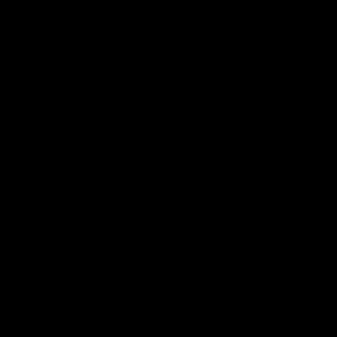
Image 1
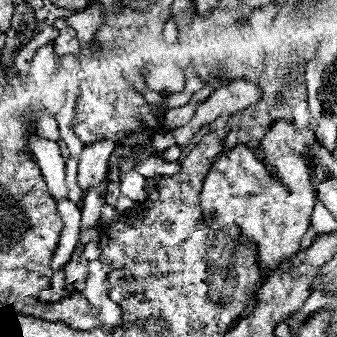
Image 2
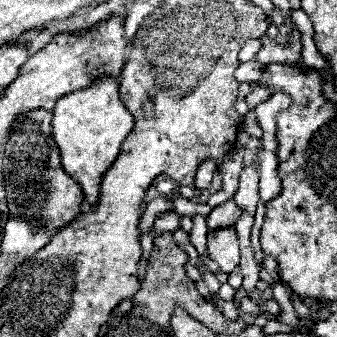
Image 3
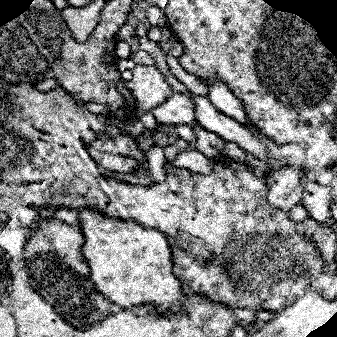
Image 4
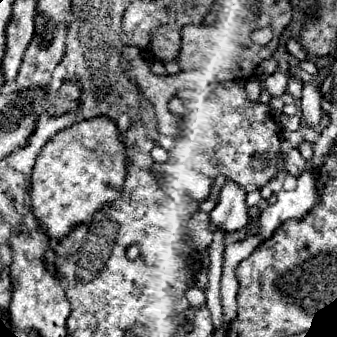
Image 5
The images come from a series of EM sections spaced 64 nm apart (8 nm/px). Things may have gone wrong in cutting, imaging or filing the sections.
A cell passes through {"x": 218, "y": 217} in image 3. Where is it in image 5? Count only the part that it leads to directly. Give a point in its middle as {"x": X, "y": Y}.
{"x": 231, "y": 214}

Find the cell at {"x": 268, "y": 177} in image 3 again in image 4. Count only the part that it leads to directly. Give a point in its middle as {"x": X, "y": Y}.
{"x": 223, "y": 99}

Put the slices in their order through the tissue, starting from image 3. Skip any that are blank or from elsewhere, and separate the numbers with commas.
3, 4, 2, 5

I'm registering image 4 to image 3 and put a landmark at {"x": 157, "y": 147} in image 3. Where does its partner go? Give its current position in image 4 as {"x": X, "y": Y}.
{"x": 165, "y": 204}

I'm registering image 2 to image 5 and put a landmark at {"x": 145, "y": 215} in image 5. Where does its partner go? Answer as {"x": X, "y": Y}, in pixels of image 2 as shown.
{"x": 166, "y": 230}

